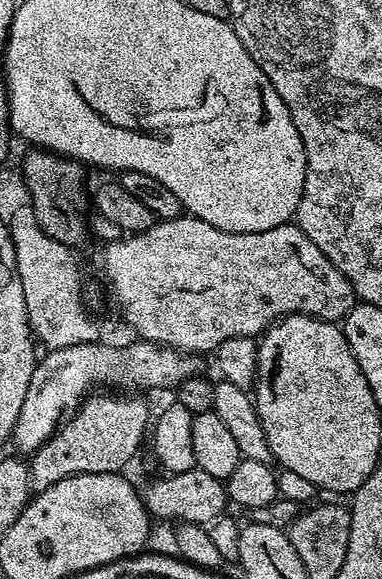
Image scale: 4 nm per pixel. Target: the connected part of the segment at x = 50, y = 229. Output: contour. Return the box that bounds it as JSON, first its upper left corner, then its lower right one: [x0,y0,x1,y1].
[21,149,87,245]

